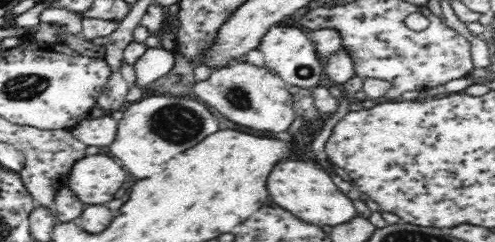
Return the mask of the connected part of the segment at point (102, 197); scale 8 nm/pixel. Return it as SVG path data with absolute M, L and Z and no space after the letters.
M88 155L80 159L70 170L66 185L82 203L88 205L102 205L114 199L114 193L124 183L124 169L115 159L106 155Z

